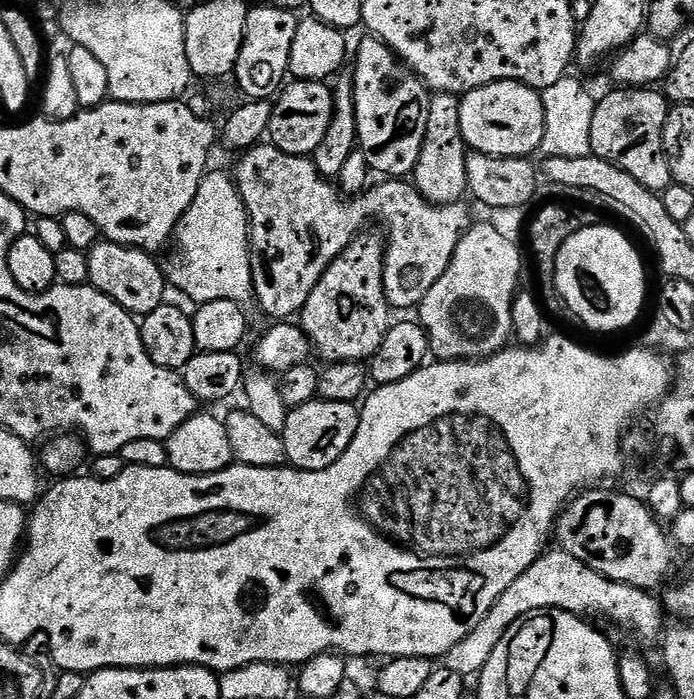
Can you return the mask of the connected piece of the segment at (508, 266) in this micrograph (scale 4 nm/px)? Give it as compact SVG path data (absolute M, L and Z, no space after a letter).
M473 223L458 242L446 274L430 286L430 294L418 306L418 323L428 334L431 355L440 362L483 360L505 347L513 335L512 303L519 284L520 252L515 242L492 224Z

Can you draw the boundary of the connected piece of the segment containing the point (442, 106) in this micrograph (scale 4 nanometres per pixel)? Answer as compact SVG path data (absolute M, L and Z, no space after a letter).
M450 92L435 93L428 101L426 138L422 142L422 154L418 154L418 166L414 183L431 204L454 204L465 199L468 192L466 158L470 149L462 138L460 121L460 96Z

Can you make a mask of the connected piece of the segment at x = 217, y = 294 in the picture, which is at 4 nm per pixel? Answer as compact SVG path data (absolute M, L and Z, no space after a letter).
M215 170L205 173L194 202L190 202L190 210L182 214L180 225L176 227L174 244L180 247L180 269L176 272L176 284L193 300L193 305L219 300L230 300L245 306L253 303L250 221L244 199L240 197L235 179L229 173L226 175Z

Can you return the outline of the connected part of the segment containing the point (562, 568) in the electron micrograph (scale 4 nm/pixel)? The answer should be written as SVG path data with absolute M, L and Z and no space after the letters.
M548 550L541 554L534 566L530 566L530 570L526 570L526 574L518 578L518 582L510 585L510 590L506 590L506 594L502 594L498 602L494 602L490 614L486 614L486 618L482 618L482 622L478 622L478 626L474 626L474 630L470 630L470 634L466 634L462 642L458 642L458 646L451 648L442 657L443 667L455 670L466 678L479 677L486 662L490 662L490 654L494 654L494 646L502 642L502 634L506 634L510 626L514 626L514 622L522 618L522 614L547 608L561 608L567 612L587 614L589 617L605 616L606 619L637 632L644 640L659 638L660 631L664 628L666 612L661 601L652 597L655 595L651 591L614 582L590 570L590 566L578 562L574 554L563 550L555 551Z

